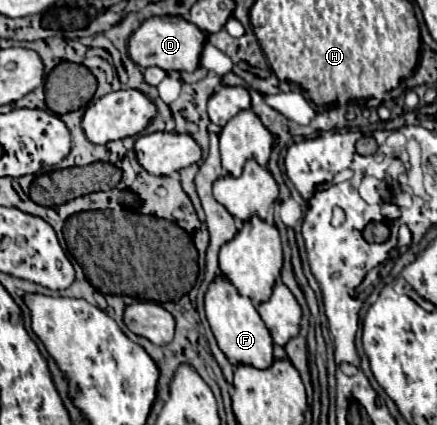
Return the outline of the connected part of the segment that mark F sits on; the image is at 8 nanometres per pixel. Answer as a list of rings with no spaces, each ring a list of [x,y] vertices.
[[[218,274],[218,278],[208,286],[208,292],[204,296],[204,308],[210,328],[216,336],[216,342],[232,364],[240,362],[240,364],[252,364],[256,368],[268,368],[272,364],[274,358],[272,336],[266,324],[262,322],[256,304],[248,296],[240,296],[226,276]]]

